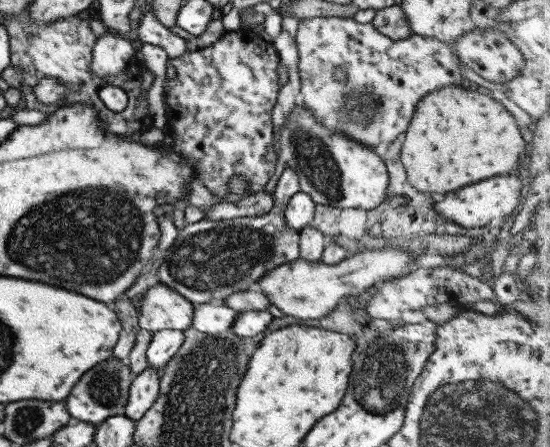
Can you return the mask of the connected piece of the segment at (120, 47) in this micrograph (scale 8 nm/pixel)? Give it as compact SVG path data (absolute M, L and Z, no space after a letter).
M108 30L96 38L92 47L90 72L98 78L116 76L124 71L137 55L137 50L118 34Z

